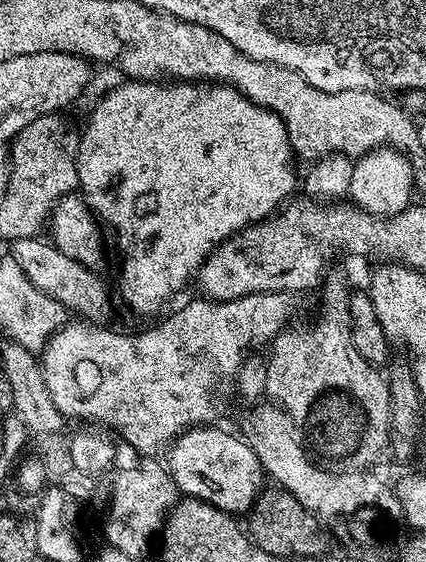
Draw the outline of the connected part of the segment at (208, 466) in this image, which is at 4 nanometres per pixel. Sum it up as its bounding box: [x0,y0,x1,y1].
[166,425,266,517]

